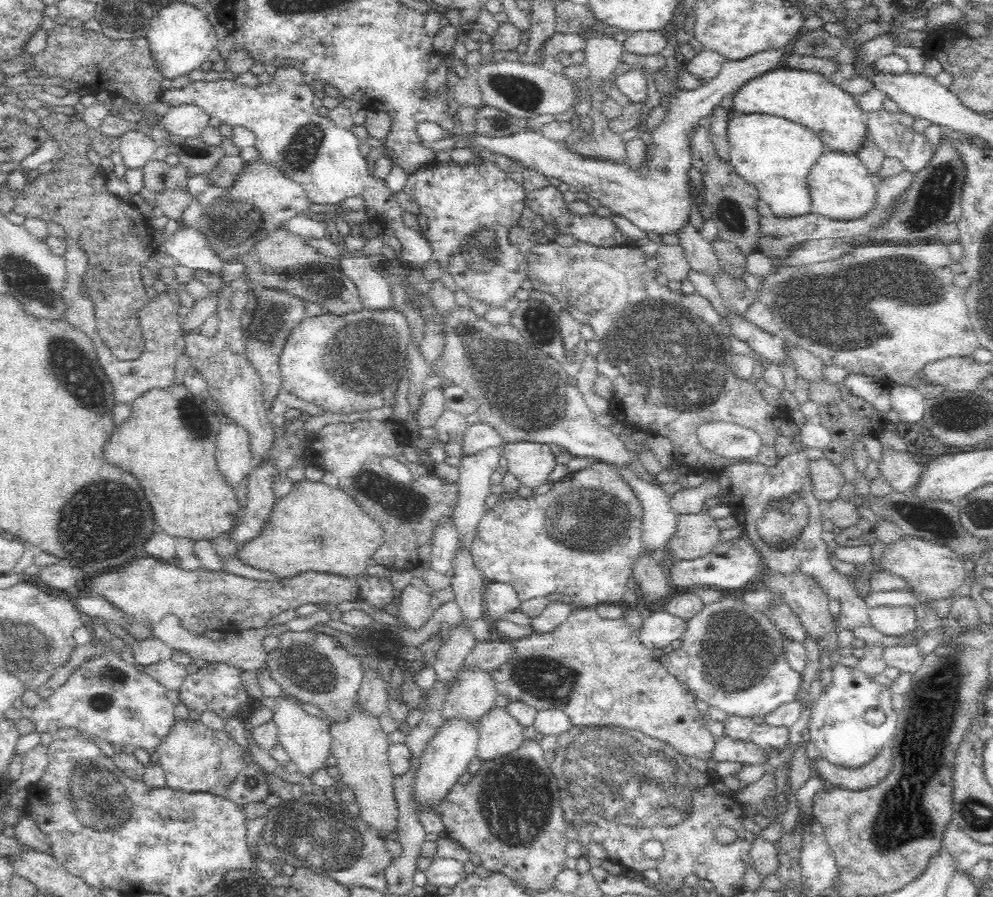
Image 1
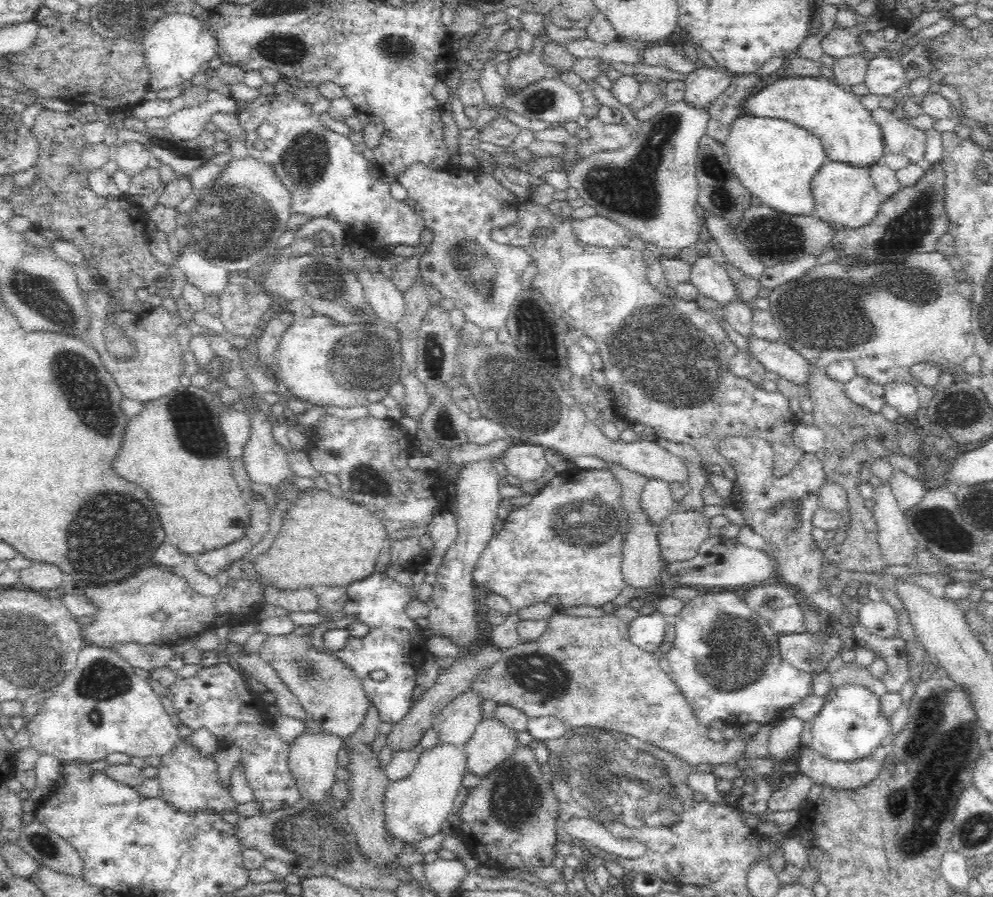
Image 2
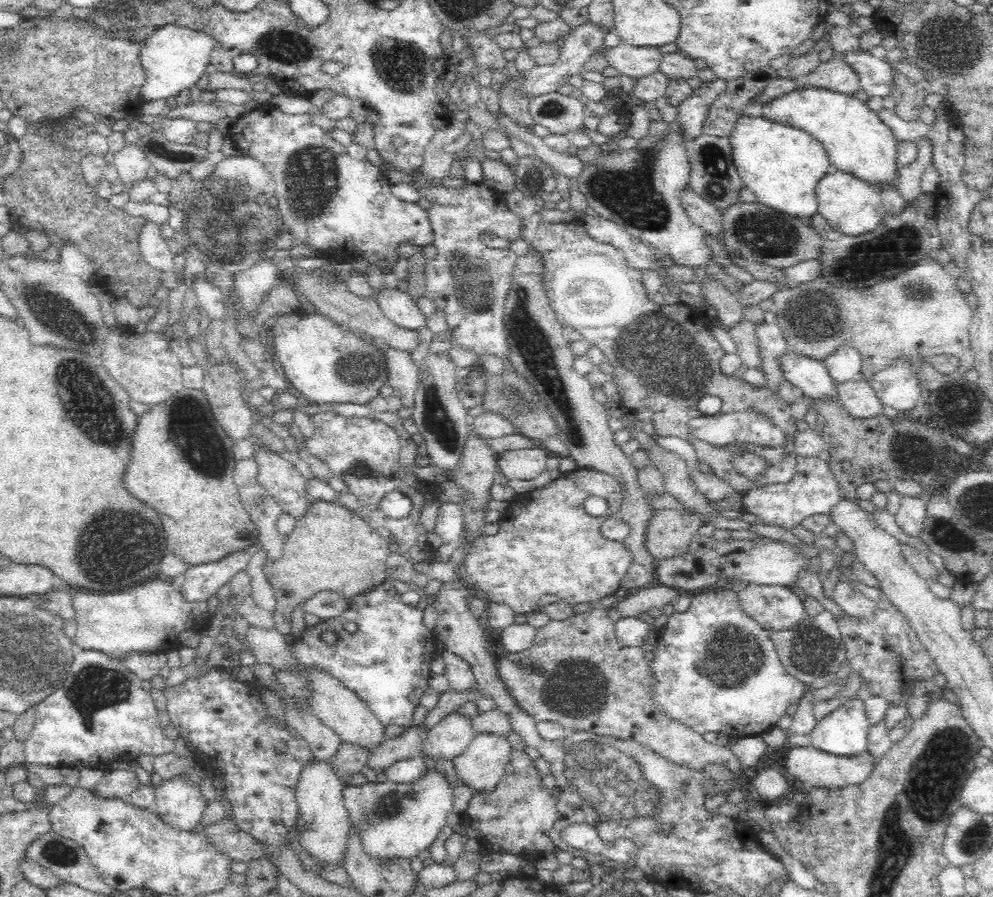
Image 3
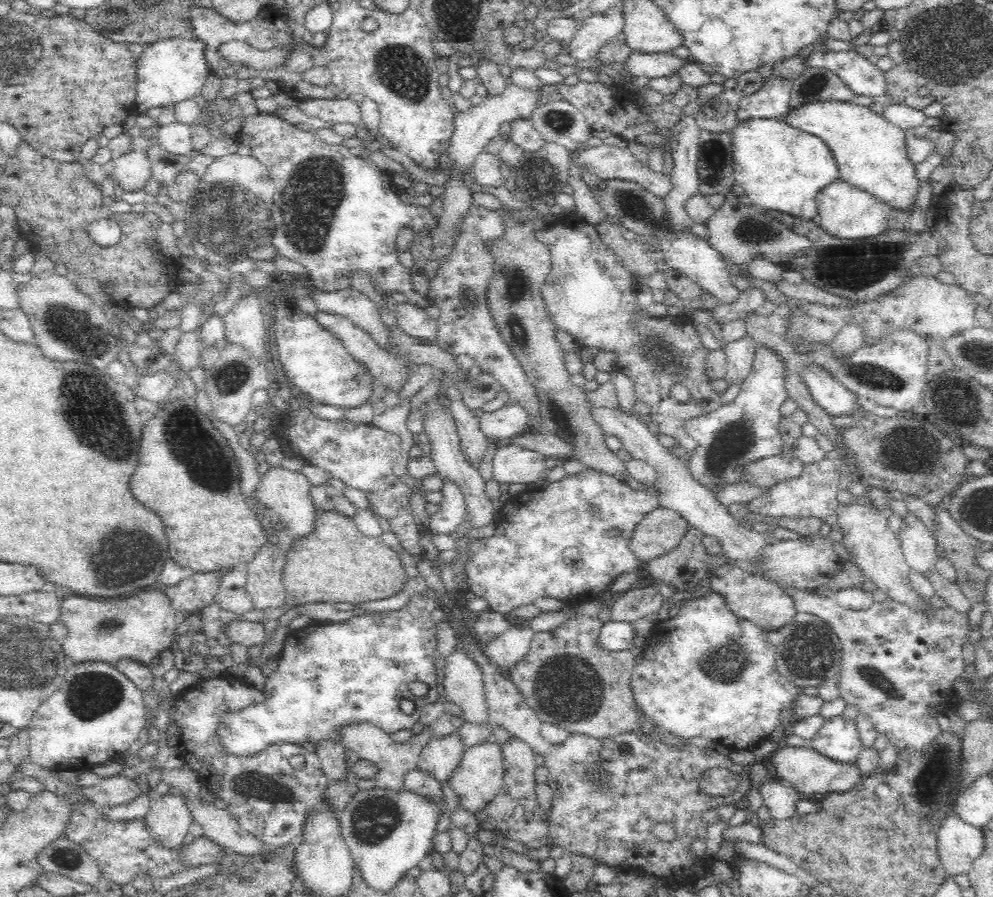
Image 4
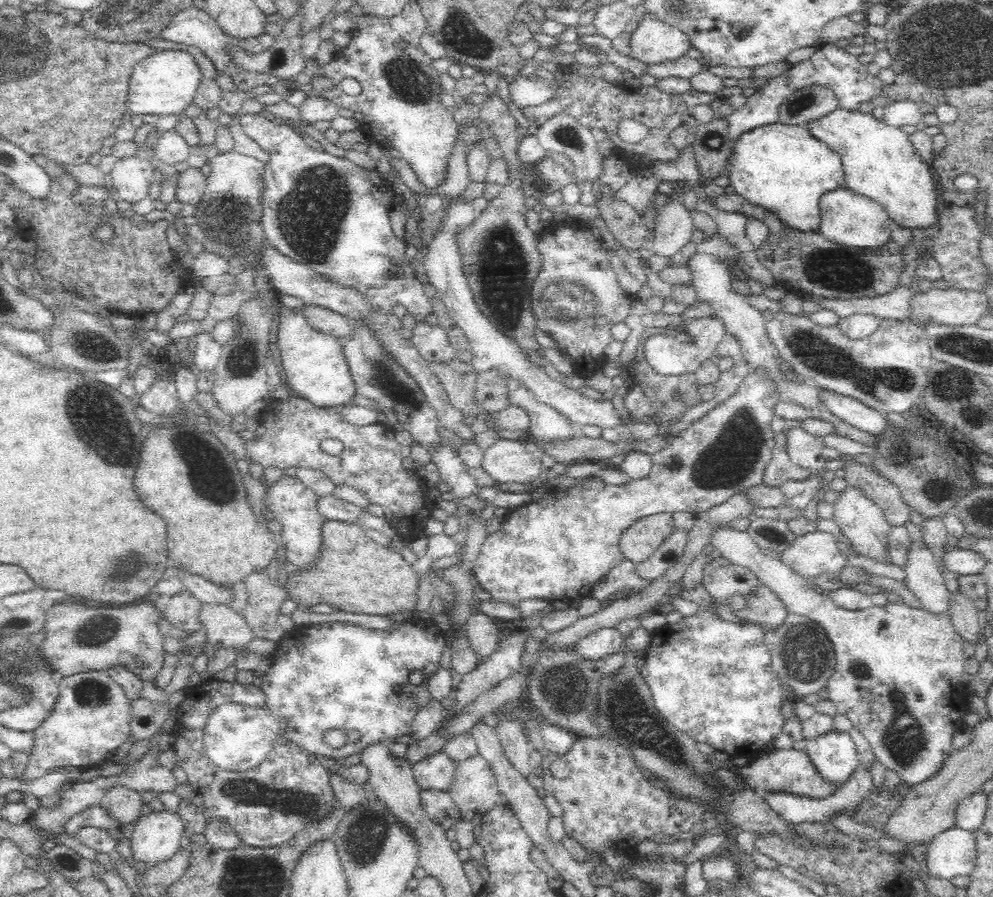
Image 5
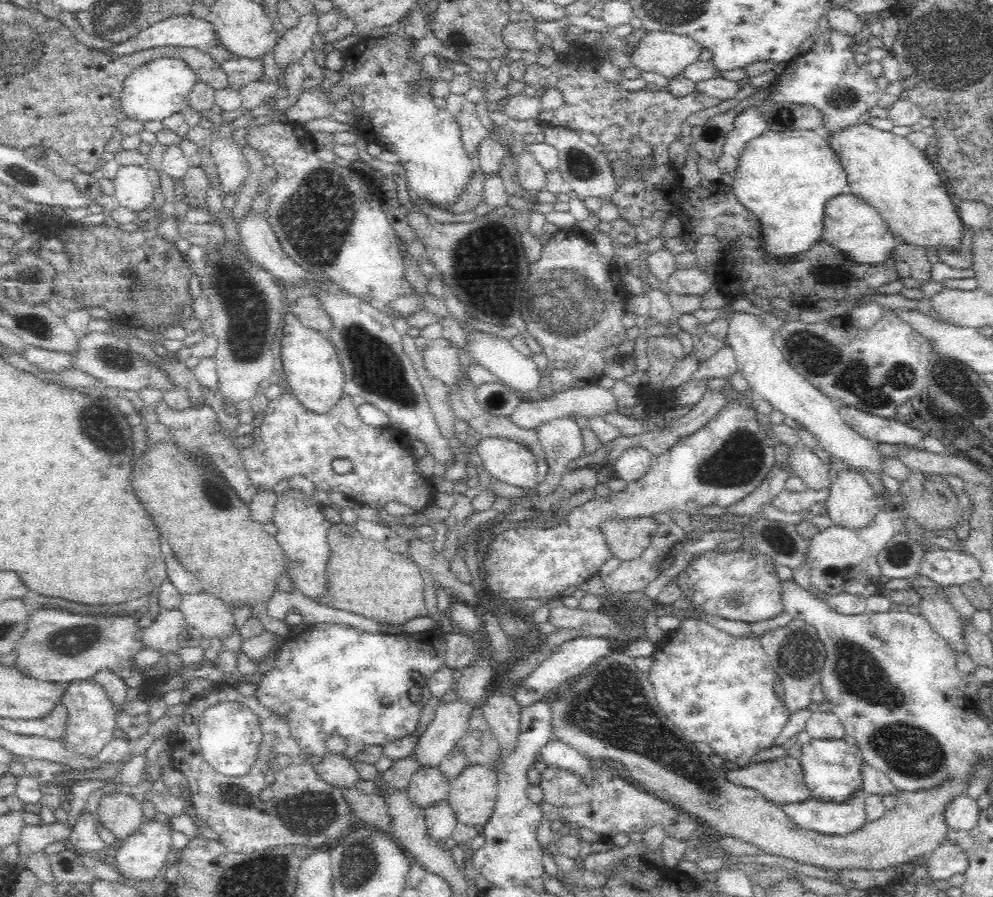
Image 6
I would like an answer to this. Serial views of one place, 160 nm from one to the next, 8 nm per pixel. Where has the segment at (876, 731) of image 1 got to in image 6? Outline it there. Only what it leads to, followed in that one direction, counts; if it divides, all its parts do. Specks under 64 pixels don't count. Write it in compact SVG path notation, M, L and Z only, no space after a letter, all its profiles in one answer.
M812 739L810 744L802 747L799 762L809 796L820 802L844 804L864 788L860 761L856 759L851 744L844 739Z

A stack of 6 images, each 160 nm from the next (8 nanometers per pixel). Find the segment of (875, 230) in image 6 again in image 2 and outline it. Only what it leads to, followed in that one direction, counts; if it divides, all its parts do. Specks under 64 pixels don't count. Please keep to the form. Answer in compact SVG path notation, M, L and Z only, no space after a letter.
M827 160L811 182L812 194L815 200L815 210L821 220L832 226L856 229L870 224L878 214L883 199L872 179L868 168L854 168L846 163Z

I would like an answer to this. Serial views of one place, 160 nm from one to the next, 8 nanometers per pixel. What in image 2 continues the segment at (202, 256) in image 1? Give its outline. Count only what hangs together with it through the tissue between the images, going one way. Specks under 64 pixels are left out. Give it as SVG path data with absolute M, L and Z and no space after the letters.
M187 244L181 255L175 258L175 267L184 271L188 283L198 287L206 296L218 298L228 285L229 271L220 269L193 252Z

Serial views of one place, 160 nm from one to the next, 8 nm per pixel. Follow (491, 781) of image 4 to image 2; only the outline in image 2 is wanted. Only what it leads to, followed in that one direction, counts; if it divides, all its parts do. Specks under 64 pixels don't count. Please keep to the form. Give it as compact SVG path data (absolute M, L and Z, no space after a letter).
M483 718L472 738L461 748L466 772L484 778L502 765L518 746L516 732L493 718Z

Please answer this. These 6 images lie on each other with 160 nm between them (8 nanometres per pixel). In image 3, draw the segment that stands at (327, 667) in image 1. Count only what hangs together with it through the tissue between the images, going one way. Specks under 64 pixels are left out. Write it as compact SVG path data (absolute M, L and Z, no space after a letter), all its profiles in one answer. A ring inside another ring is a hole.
M249 625L246 636L242 639L256 657L257 663L269 664L274 669L295 665L289 653L290 645L285 641L284 635L272 627ZM320 670L307 674L312 681L314 696L310 702L312 714L331 728L344 743L356 744L368 752L376 751L384 743L384 725L368 710L368 707L356 695L346 690L335 678Z

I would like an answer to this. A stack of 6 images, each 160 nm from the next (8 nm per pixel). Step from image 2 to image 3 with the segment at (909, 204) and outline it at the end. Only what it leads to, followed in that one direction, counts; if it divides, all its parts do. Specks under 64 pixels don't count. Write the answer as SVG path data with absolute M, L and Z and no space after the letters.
M923 192L912 206L906 206L900 216L886 214L876 230L857 237L836 232L818 212L810 217L807 227L816 231L823 240L821 252L816 258L819 263L819 278L826 280L828 284L836 284L836 288L846 290L862 290L892 281L914 267L929 252L942 249L934 193Z

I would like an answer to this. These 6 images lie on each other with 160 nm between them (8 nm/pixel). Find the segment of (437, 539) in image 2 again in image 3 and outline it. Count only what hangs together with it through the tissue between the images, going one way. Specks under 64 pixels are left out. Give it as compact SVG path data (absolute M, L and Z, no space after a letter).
M444 502L440 505L435 522L435 532L445 544L456 544L465 530L464 521L465 511L462 503Z

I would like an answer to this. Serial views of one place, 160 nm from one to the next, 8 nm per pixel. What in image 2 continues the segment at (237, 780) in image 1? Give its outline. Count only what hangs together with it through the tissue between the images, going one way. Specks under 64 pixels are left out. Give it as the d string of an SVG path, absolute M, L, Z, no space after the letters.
M180 737L177 742L177 750L160 759L156 776L159 782L161 799L178 812L190 816L196 816L200 812L234 811L239 805L230 795L230 789L226 789L217 776L217 763L213 756L202 757L194 746L186 738Z

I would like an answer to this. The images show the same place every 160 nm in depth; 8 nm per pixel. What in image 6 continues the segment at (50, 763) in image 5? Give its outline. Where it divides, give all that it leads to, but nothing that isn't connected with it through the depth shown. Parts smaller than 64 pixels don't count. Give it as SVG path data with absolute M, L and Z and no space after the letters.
M88 679L70 683L64 692L63 701L63 705L70 713L70 722L68 722L68 734L61 741L62 745L87 756L98 755L114 738L112 732L116 728L115 714L120 710L120 706L111 703L99 684L94 684Z

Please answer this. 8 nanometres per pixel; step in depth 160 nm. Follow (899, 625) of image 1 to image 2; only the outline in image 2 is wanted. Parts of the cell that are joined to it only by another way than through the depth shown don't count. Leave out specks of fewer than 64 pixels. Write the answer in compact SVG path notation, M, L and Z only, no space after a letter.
M860 595L858 618L861 626L872 634L886 638L896 636L896 629L898 628L896 613L885 601L878 602Z

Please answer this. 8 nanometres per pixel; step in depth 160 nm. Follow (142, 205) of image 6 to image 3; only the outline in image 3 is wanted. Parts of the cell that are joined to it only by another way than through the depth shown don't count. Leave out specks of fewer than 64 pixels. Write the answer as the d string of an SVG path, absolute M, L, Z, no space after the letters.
M128 144L120 152L116 152L112 166L117 169L118 179L128 187L136 182L146 179L148 168L151 163L147 159L145 152L138 149L136 144Z

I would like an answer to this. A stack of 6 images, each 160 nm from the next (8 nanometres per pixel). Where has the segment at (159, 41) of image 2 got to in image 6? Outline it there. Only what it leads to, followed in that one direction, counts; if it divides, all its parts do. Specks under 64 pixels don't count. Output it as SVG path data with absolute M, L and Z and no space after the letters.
M172 58L152 60L125 79L120 97L121 116L138 122L163 121L171 114L180 113L189 107L189 94L196 83L196 74L182 60Z

